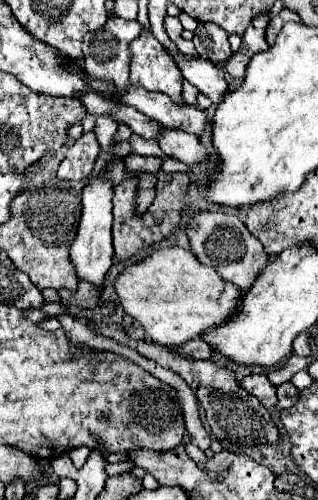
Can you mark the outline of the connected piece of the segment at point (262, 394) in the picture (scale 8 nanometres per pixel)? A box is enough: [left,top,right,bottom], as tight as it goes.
[240,375,276,409]

